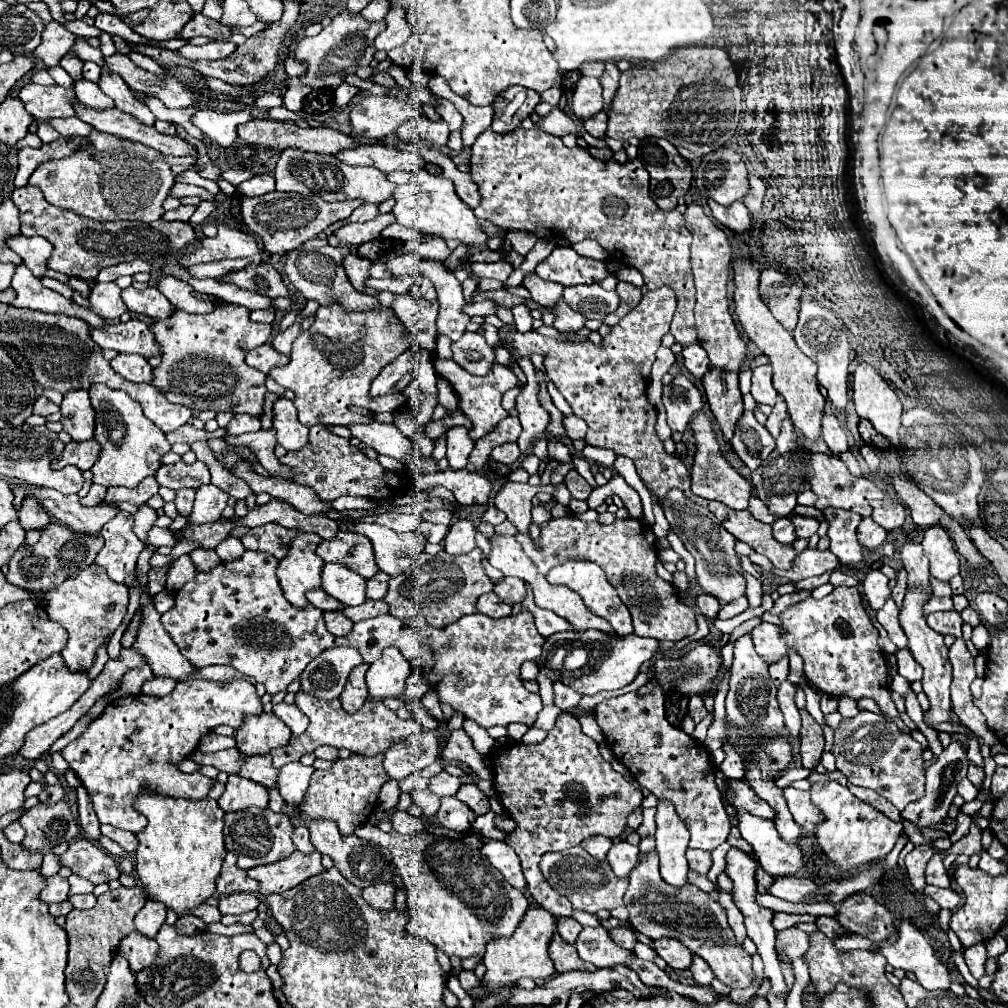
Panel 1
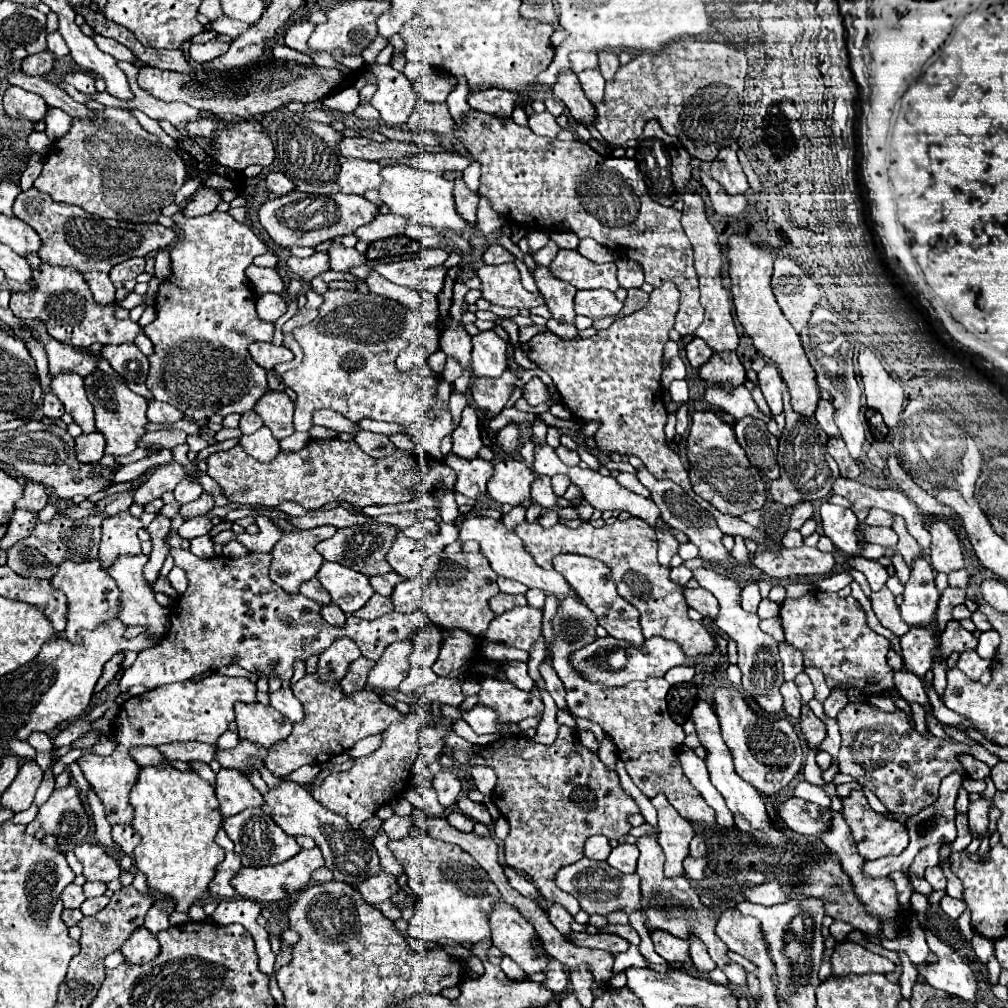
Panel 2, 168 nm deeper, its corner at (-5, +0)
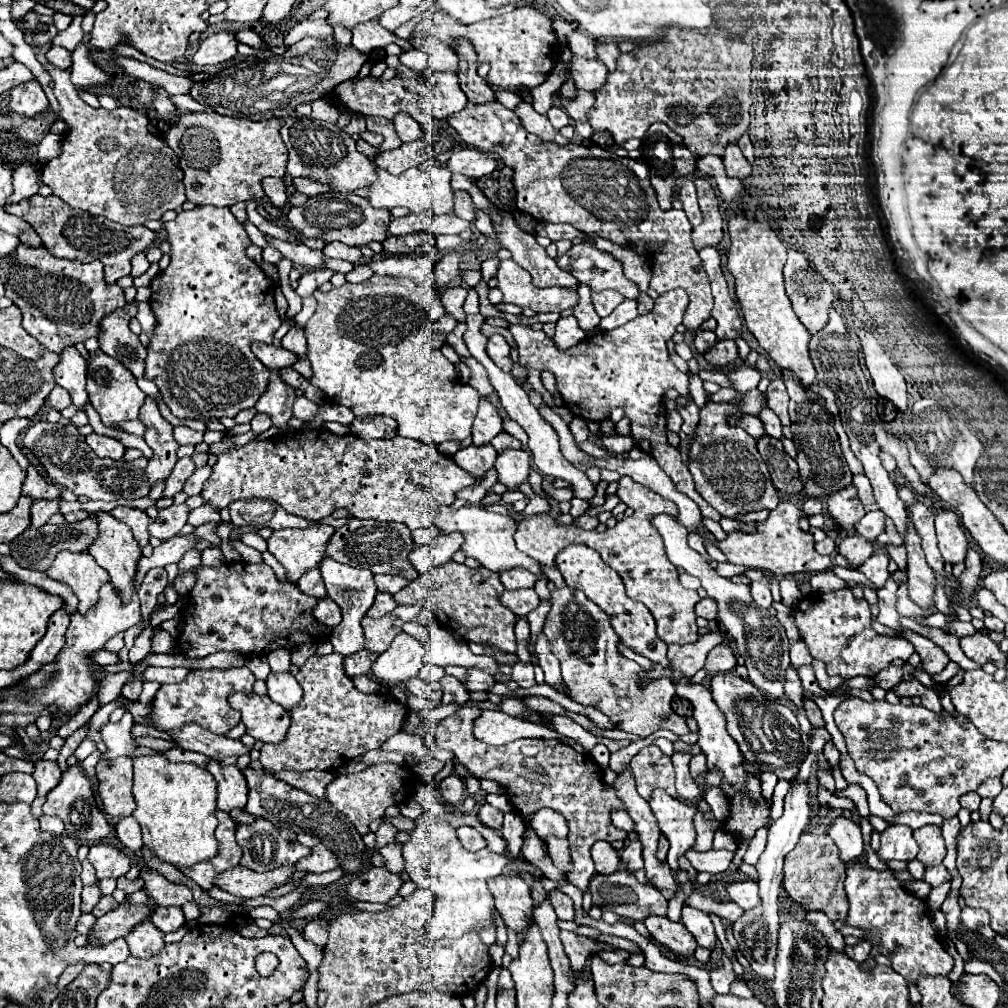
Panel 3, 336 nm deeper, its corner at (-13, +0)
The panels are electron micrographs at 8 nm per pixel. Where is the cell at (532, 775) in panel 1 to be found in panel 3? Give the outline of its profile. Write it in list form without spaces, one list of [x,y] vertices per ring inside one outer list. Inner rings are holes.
[[[463,706],[453,716],[441,720],[435,726],[437,746],[451,750],[457,761],[475,778],[495,780],[499,786],[503,786],[503,792],[511,800],[513,810],[525,820],[529,820],[541,808],[553,808],[563,814],[569,824],[571,850],[571,870],[567,872],[567,880],[585,894],[587,884],[595,874],[591,860],[593,842],[615,842],[627,838],[627,832],[615,828],[611,822],[611,812],[615,808],[623,808],[615,786],[603,782],[603,770],[599,764],[593,762],[591,756],[581,754],[559,740],[515,740],[503,746],[483,744],[473,736],[475,716],[479,716],[479,708]]]

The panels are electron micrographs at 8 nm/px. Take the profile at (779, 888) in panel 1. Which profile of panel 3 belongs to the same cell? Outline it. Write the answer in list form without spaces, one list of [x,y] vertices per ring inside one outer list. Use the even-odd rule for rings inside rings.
[[[743,880],[743,882],[735,882],[727,888],[729,892],[729,898],[733,902],[737,902],[743,910],[749,910],[749,908],[755,908],[761,898],[759,898],[759,888],[753,880]]]

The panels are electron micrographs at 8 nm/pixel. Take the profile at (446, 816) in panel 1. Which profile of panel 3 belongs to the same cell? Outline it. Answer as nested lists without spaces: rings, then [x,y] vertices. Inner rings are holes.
[[[459,826],[457,828],[457,838],[467,850],[481,850],[481,848],[485,848],[485,838],[471,826]]]

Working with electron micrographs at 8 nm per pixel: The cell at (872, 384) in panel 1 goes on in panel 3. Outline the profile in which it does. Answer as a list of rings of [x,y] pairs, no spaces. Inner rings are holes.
[[[857,330],[857,336],[861,340],[861,350],[865,356],[865,366],[869,368],[873,386],[881,398],[891,400],[897,410],[903,414],[907,410],[907,382],[901,376],[899,368],[891,362],[891,358],[885,354],[885,350],[879,346],[879,342],[873,338],[867,330]]]

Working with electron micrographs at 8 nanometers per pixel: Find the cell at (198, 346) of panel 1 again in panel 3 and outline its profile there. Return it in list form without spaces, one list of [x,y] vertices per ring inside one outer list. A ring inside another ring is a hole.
[[[197,206],[193,210],[181,210],[175,220],[164,223],[164,228],[171,242],[171,264],[151,282],[153,294],[149,304],[157,316],[157,328],[147,346],[145,378],[159,386],[163,402],[177,418],[235,418],[237,412],[253,408],[269,384],[271,372],[253,356],[251,344],[255,340],[273,342],[281,326],[275,310],[275,286],[245,254],[251,240],[229,208]]]

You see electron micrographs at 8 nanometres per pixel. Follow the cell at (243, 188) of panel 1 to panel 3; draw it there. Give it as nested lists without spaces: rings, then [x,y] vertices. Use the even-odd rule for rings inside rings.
[[[293,178],[293,186],[299,194],[305,194],[305,196],[317,196],[317,194],[323,194],[323,192],[331,190],[325,184],[317,184],[317,182],[307,180],[307,178]]]

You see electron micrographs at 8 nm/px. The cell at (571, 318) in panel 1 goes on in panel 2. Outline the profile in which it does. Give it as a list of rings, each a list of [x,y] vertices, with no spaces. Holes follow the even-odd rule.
[[[535,266],[535,270],[531,272],[539,292],[543,294],[551,314],[555,320],[559,322],[573,322],[575,320],[575,308],[573,308],[573,298],[577,288],[571,284],[565,284],[563,280],[557,280],[547,266]]]

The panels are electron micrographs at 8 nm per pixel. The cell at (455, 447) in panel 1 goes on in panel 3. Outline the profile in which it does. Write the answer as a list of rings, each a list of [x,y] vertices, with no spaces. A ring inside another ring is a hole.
[[[481,400],[475,422],[473,422],[473,432],[471,432],[473,444],[475,446],[489,444],[501,430],[503,430],[503,420],[497,414],[495,406],[487,400]]]

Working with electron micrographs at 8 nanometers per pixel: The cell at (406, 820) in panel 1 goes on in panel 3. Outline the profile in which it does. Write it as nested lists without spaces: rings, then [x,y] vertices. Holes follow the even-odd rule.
[[[383,822],[381,826],[379,826],[379,830],[375,832],[377,834],[377,850],[379,848],[383,848],[385,844],[389,844],[389,842],[395,842],[395,834],[397,834],[399,830],[391,824],[391,822]]]

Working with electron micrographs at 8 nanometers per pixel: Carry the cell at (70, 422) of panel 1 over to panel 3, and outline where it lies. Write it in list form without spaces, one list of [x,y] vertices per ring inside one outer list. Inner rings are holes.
[[[71,346],[65,348],[61,354],[61,362],[55,366],[55,382],[71,394],[73,404],[77,410],[85,410],[89,404],[89,394],[85,390],[85,376],[87,376],[87,360]]]

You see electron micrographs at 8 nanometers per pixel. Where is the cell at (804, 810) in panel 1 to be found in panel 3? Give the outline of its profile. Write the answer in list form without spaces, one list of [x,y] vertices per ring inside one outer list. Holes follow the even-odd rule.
[[[863,856],[849,860],[845,864],[845,872],[845,892],[849,898],[847,924],[865,928],[871,940],[879,940],[875,944],[881,944],[881,954],[891,960],[895,972],[899,972],[907,982],[917,982],[921,974],[947,976],[951,972],[953,958],[937,940],[937,934],[931,928],[927,904],[923,900],[905,890],[889,868],[875,870]]]

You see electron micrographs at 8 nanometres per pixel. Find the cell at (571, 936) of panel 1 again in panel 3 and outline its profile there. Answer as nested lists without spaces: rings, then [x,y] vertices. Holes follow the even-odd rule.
[[[559,890],[549,892],[549,900],[555,908],[555,914],[559,916],[559,920],[573,920],[575,918],[575,910],[573,910],[573,900],[569,896],[565,896]]]

